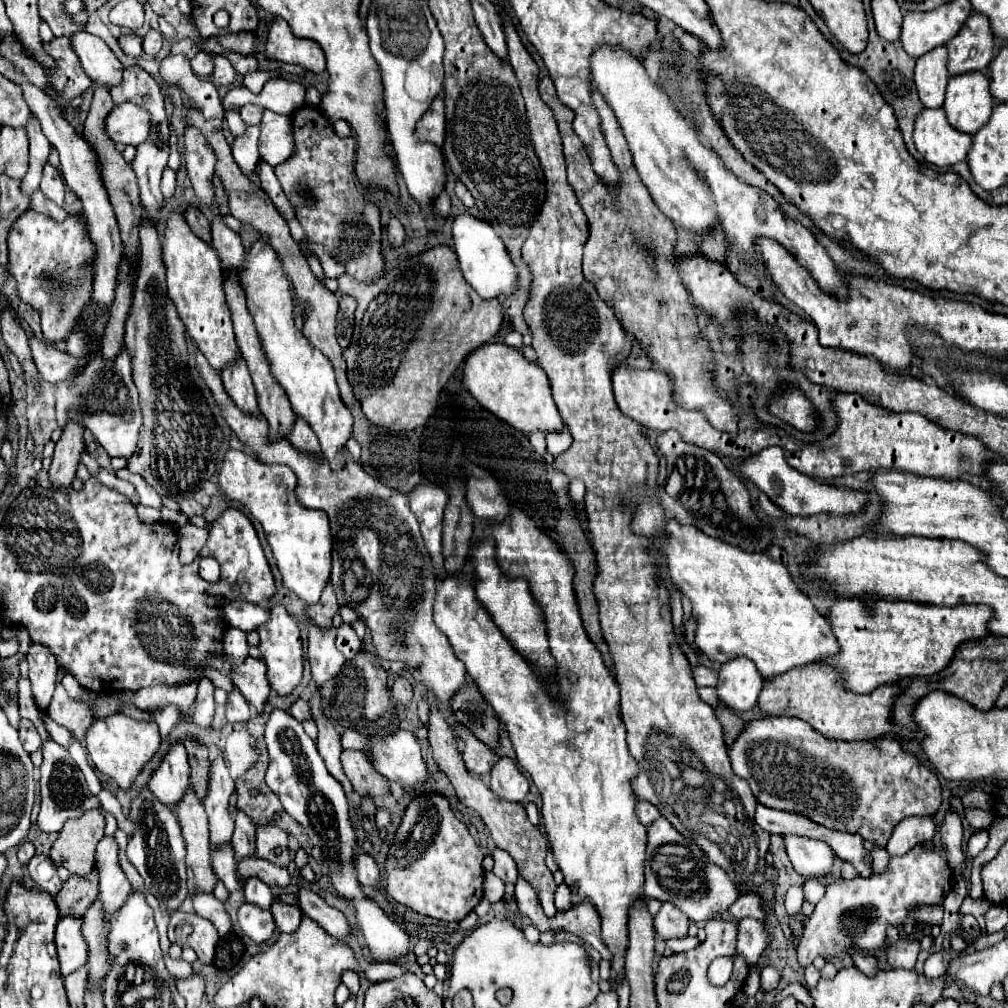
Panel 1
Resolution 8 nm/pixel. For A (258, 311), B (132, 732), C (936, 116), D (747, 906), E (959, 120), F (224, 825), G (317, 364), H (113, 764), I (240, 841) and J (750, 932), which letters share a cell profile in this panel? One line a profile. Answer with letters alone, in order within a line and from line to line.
A G
B H
C
D
E
F
I
J

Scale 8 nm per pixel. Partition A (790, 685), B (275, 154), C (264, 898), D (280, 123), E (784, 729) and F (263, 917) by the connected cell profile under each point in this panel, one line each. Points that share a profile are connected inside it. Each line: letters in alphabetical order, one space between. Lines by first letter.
A
B D
C
E
F

